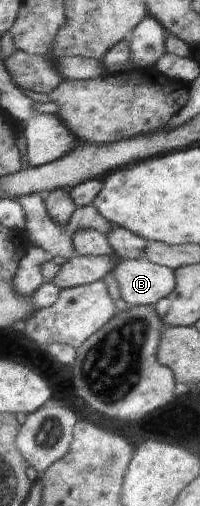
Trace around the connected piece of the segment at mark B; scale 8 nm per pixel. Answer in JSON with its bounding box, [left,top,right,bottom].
[112,258,177,307]

